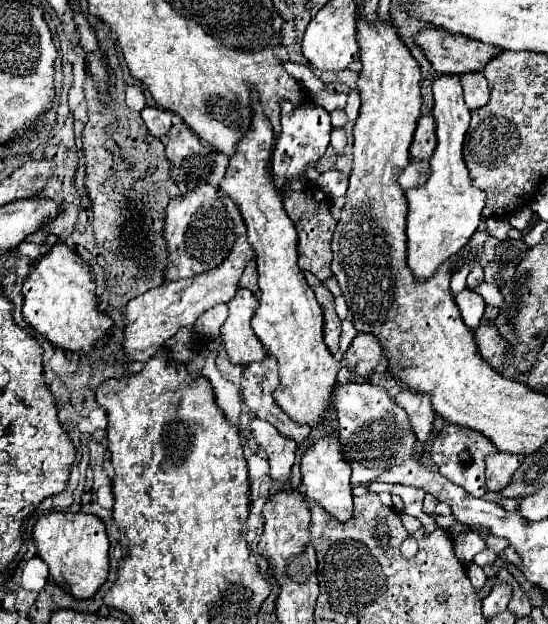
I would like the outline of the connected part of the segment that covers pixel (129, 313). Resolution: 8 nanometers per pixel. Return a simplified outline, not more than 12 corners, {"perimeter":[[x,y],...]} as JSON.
{"perimeter":[[235,223],[225,261],[191,279],[163,283],[127,303],[123,351],[149,361],[181,327],[233,299],[253,259]]}

